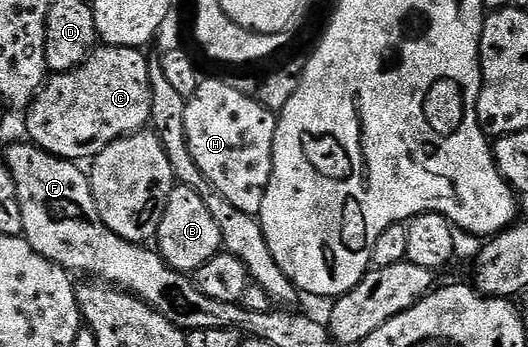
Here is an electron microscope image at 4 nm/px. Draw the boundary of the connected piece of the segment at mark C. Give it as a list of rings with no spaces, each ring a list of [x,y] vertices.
[[[99,45],[76,69],[59,75],[51,74],[25,112],[26,131],[31,135],[27,136],[49,155],[59,155],[71,161],[90,161],[105,147],[112,145],[112,141],[143,130],[151,122],[154,110],[150,84],[151,60],[145,59],[142,54],[136,47]]]

